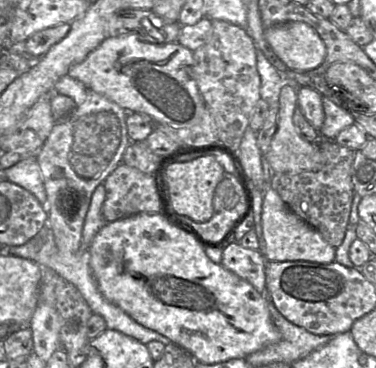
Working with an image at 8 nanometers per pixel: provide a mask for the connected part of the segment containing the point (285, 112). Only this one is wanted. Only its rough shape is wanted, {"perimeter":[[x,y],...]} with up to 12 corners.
{"perimeter":[[297,86],[279,95],[277,130],[264,156],[273,173],[319,171],[326,157],[293,123]]}

